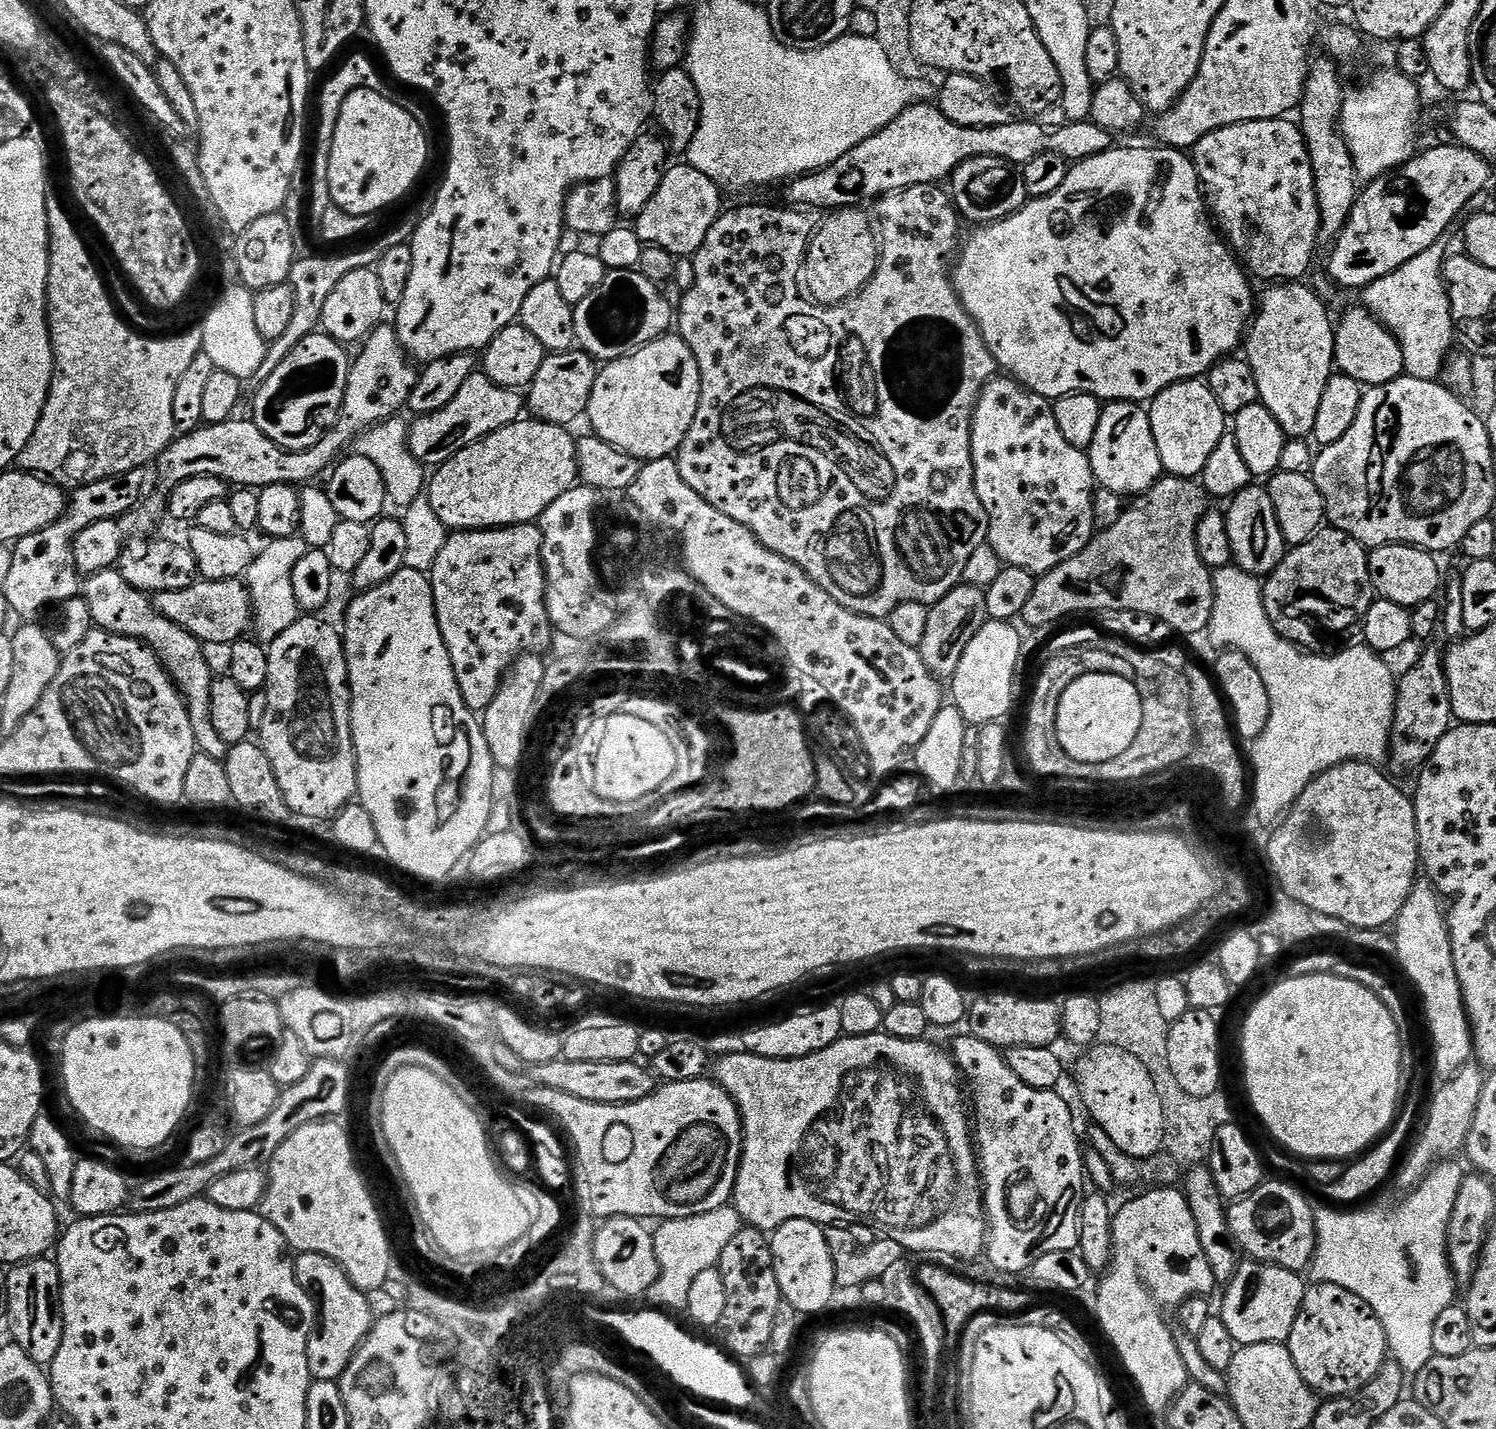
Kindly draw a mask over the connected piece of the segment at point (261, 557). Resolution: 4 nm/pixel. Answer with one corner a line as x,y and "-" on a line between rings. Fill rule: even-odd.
297,534
292,537
269,539
268,545
257,551
246,573
248,593
252,599
252,618
254,621
255,639
261,642
276,640
302,613
298,606
298,598
294,598
294,566
302,562
302,558
310,550
304,537

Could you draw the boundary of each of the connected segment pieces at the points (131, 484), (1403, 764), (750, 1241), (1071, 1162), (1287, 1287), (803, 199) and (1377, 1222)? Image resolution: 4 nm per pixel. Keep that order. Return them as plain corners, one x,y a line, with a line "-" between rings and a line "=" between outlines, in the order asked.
135,468
121,476
102,478
98,482
81,484
71,493
64,513
50,526
15,541
10,574
2,587
9,609
20,618
36,618
43,608
51,604
63,605
65,600
81,595
82,577
74,562
72,543
90,526
103,520
118,520
137,507
144,491
152,484
151,471
=
1428,648
1420,656
1420,661
1413,668
1399,677
1396,686
1396,709
1392,723
1392,742
1390,760
1400,768
1419,770
1434,754
1438,742
1453,727
1452,699
1450,686
1444,669
1444,658
1441,649
=
741,1226
738,1234
734,1234
732,1241
726,1245
726,1250
722,1250
718,1267
726,1286
726,1311
722,1313
718,1325
719,1343
733,1357
751,1358
767,1353
770,1334
774,1334
774,1317
782,1303
778,1274
774,1274
774,1254
769,1233
760,1228
=
963,1034
950,1047
950,1055
959,1068
961,1077
970,1089
970,1108
974,1113
974,1143
978,1149
978,1163
984,1189
984,1213
988,1215
988,1243
986,1245
986,1260
989,1260
1000,1272
1009,1272
1016,1276
1019,1272
1027,1273
1035,1260
1042,1258
1042,1254
1055,1252
1074,1252
1080,1246
1080,1206
1086,1195
1086,1175
1084,1168
1084,1152
1080,1148
1080,1140
1076,1137
1076,1128
1072,1125
1072,1112
1068,1104
1056,1090
1038,1090
1034,1086
1026,1086
1014,1070
1010,1070
1005,1053
999,1048
990,1046
971,1034
=
1244,1262
1234,1274
1232,1281
1223,1289
1224,1301
1218,1304
1218,1314
1226,1322
1226,1330
1236,1339
1237,1345
1245,1344
1283,1344
1298,1318
1298,1310
1304,1301
1305,1277
1298,1272
1279,1268
1276,1264
1263,1262
=
917,102
911,104
906,110
902,110
902,114
898,114
898,118
894,118
894,122
890,122
890,126
886,126
882,130
878,130
878,134
866,138
866,142
858,142
858,146
854,146
854,150
850,150
850,154
842,154
842,158
838,158
838,162
817,172
808,172
804,176
797,176
787,181
785,188
788,189
784,192
783,203
788,206
799,206
804,210
854,208
863,205
863,200
872,202
894,190
902,190
919,184
940,184
947,181
956,168
962,166
962,162
966,162
970,158
989,156
990,158
1008,160
1013,166
1023,166
1042,154
1057,152
1059,156
1066,158
1069,162
1075,162
1107,152
1114,144
1113,133
1102,130
1097,124
1093,124
1091,119
1061,123
1061,128
1056,128
1053,132
1047,132
1042,125
1035,124
1032,121
1035,119
1020,119
1024,120
1013,119
1007,124
998,126
967,128
950,122
950,118
946,118
946,114
942,114
935,103
=
1445,1162
1436,1165
1405,1195
1408,1197
1393,1208
1316,1208
1316,1253
1310,1265
1313,1276
1311,1279
1317,1284
1342,1286
1342,1290
1358,1294
1358,1298
1362,1298
1362,1302
1366,1302
1366,1306
1374,1310
1378,1322
1382,1322
1391,1359
1406,1374
1420,1372
1422,1366
1426,1366
1426,1362
1430,1362
1436,1355
1434,1322
1458,1300
1458,1281
1448,1261
1448,1231
1450,1218
1454,1214
1454,1202
1458,1202
1458,1190
1465,1175
1465,1169
1460,1169
1456,1162

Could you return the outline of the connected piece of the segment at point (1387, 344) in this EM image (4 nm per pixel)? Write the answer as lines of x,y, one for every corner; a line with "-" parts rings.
1357,306
1357,308
1350,309
1341,320
1338,320
1335,330
1334,364
1343,375
1354,378
1361,386
1388,384
1405,375
1402,346
1396,341
1391,330
1376,320
1365,307

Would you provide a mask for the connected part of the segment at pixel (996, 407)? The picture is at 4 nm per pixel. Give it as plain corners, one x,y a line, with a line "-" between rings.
1011,378
1000,379
989,380
972,415
972,465
976,493
988,515
986,543
998,554
1001,565
1043,574
1074,558
1091,542
1096,528
1094,498
1098,485
1087,451
1070,446
1062,438
1054,418
1053,401

